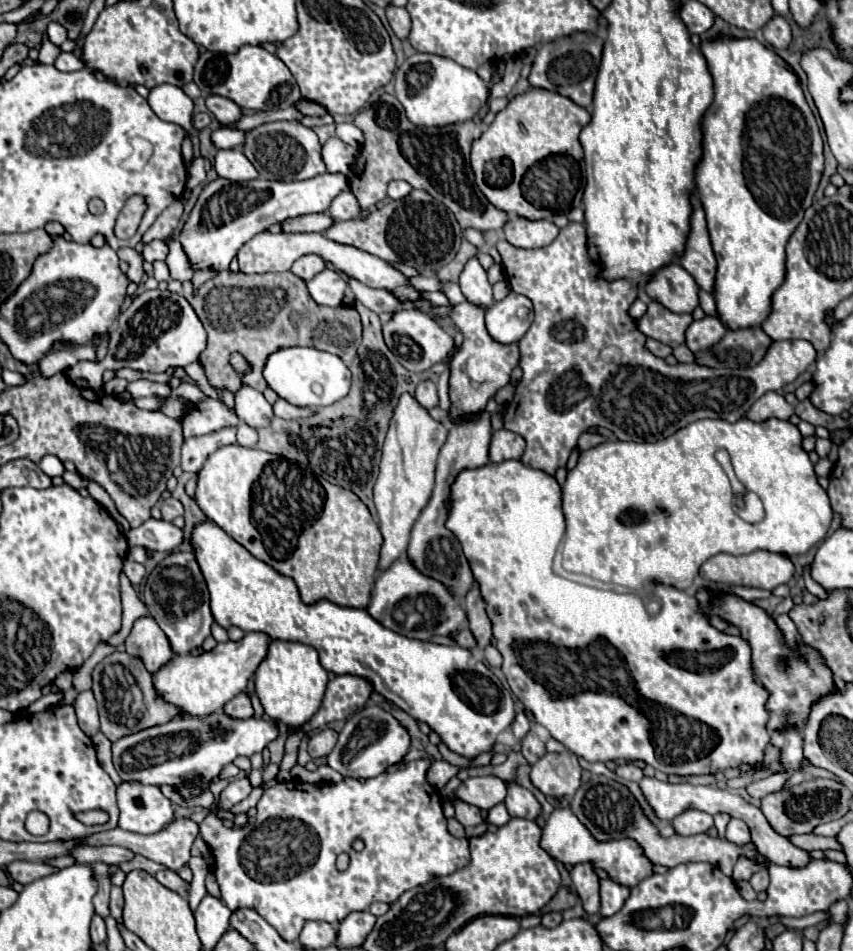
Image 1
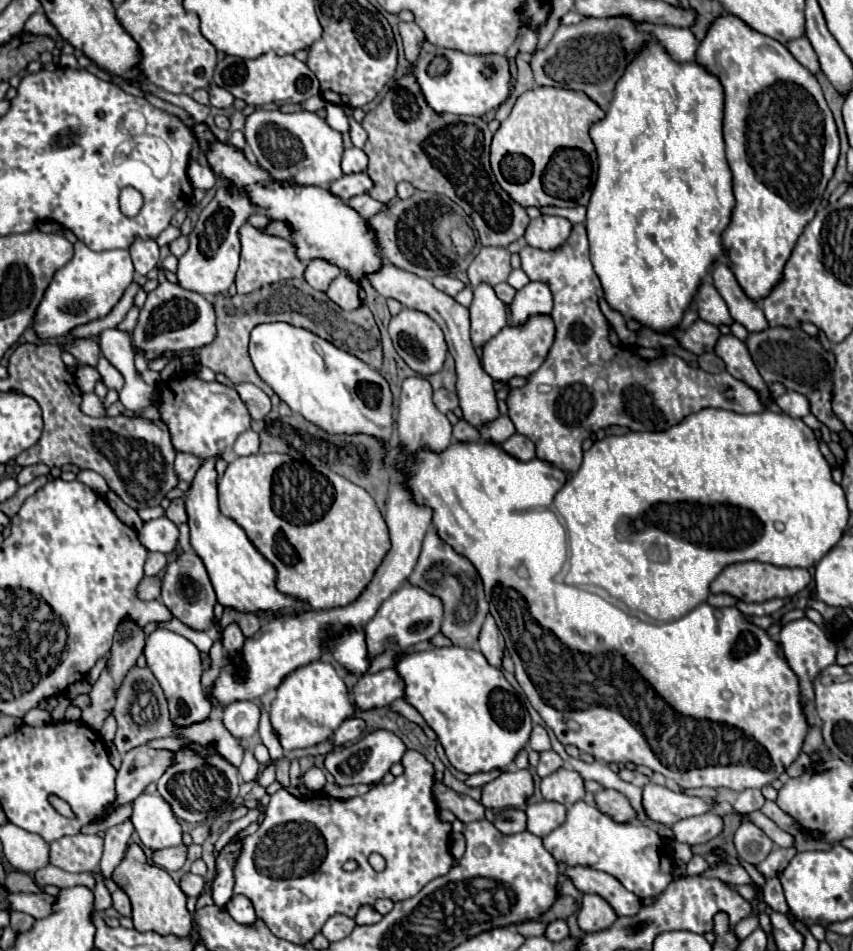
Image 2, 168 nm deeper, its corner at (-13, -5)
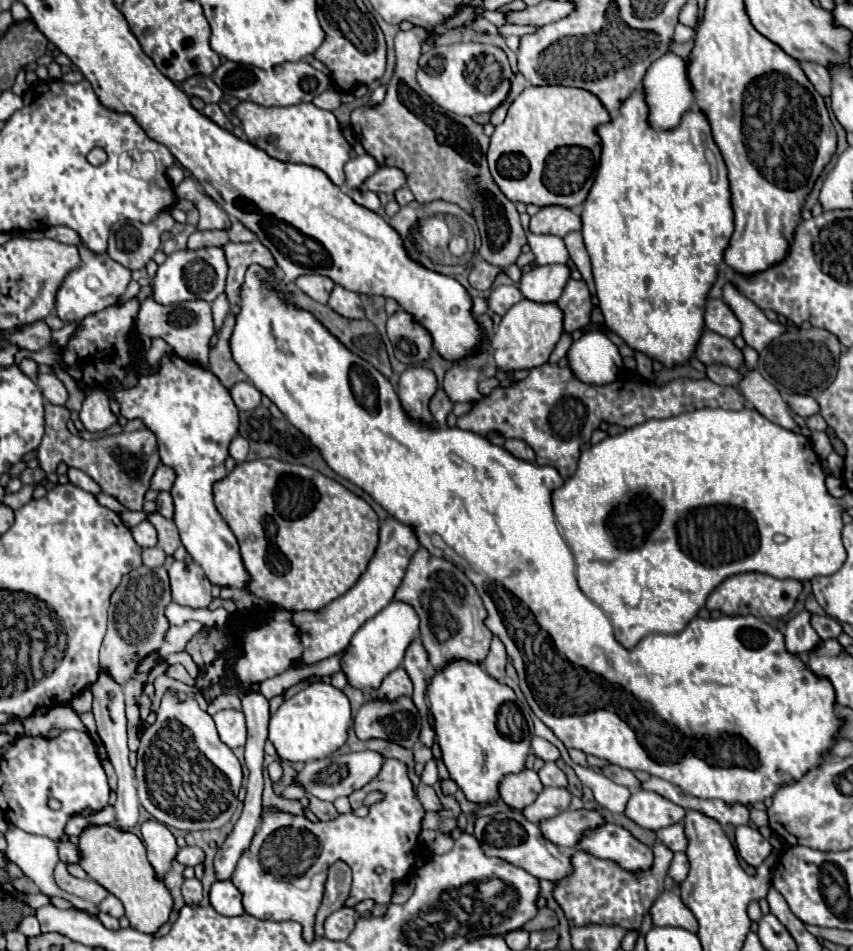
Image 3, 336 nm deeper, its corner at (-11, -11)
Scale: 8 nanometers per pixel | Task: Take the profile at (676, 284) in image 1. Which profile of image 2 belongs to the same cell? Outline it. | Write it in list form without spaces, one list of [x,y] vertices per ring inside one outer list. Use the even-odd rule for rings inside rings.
[[[704,282],[700,286],[700,290],[696,294],[696,306],[698,306],[700,318],[714,324],[714,326],[720,326],[720,324],[732,326],[734,324],[730,312],[726,310],[726,302],[718,294],[718,290],[708,282]]]

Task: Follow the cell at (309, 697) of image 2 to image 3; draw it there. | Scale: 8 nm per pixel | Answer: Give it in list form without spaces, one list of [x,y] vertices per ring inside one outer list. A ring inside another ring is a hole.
[[[318,682],[284,700],[284,704],[270,718],[268,740],[274,744],[282,760],[308,762],[312,758],[326,758],[336,752],[346,742],[350,722],[352,712],[346,694],[332,684]]]

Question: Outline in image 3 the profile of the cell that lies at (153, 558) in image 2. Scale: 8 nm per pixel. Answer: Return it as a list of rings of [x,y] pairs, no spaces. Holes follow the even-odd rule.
[[[158,546],[146,548],[146,550],[142,552],[142,564],[148,566],[148,568],[158,568],[158,566],[162,566],[162,564],[164,564],[164,558],[166,558],[166,554],[164,554],[164,550],[158,548]]]

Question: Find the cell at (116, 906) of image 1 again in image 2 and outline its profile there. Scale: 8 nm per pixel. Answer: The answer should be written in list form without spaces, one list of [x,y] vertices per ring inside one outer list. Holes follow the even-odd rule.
[[[104,878],[104,884],[106,884],[106,888],[108,888],[110,894],[112,894],[112,908],[114,908],[118,914],[122,914],[122,916],[130,916],[132,912],[130,912],[130,900],[128,900],[128,896],[126,896],[112,880],[106,880],[106,878]]]

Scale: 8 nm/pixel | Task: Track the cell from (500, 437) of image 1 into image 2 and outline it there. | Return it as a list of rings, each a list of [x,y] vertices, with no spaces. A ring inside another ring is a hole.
[[[522,434],[510,436],[510,438],[502,444],[502,448],[504,448],[506,452],[510,452],[512,456],[516,456],[518,460],[532,460],[532,458],[536,458],[534,442],[532,442],[530,438],[524,438]]]

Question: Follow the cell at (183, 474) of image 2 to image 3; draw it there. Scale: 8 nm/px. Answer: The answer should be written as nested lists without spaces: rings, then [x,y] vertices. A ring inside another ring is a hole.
[[[160,464],[152,480],[152,490],[170,490],[174,486],[174,480],[176,480],[176,472],[170,466]]]

